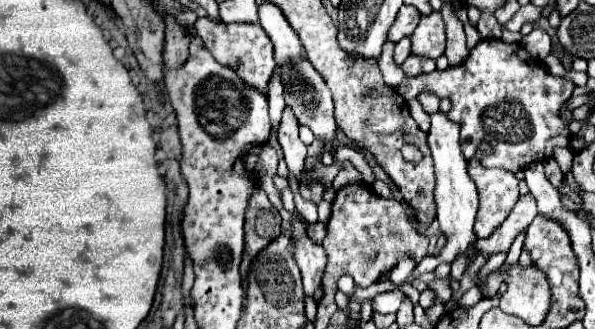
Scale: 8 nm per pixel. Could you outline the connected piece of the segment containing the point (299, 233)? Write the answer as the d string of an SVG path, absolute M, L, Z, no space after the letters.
M302 219L294 221L292 231L294 231L294 239L296 239L294 259L296 259L296 263L298 263L300 271L302 271L304 293L314 299L316 291L322 285L322 275L324 275L324 269L326 269L326 251L320 245L306 239Z

